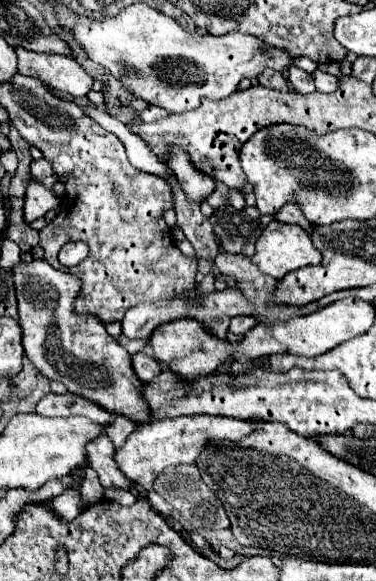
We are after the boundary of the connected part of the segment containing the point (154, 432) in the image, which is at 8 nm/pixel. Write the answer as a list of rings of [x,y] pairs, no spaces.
[[[183,415],[175,419],[161,419],[161,421],[149,421],[135,429],[127,441],[115,451],[115,461],[119,463],[119,469],[125,473],[125,477],[137,485],[141,485],[145,491],[153,489],[153,481],[163,473],[169,465],[195,465],[197,457],[201,455],[201,449],[213,441],[239,441],[239,437],[247,437],[251,429],[257,425],[263,425],[263,419],[237,419],[237,417],[225,417],[225,415]]]

